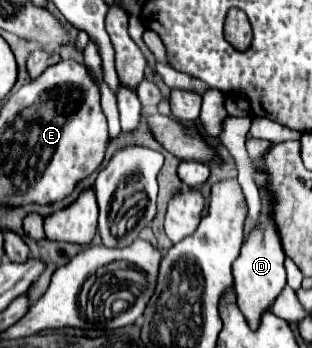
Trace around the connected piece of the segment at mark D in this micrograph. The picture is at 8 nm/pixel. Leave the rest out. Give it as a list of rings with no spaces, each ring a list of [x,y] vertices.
[[[258,168],[256,172],[256,182],[260,184],[260,216],[258,220],[254,220],[254,228],[250,230],[246,242],[242,244],[242,250],[234,262],[234,288],[238,294],[238,308],[240,312],[246,316],[248,324],[252,328],[256,328],[260,324],[260,316],[264,314],[264,310],[270,308],[270,304],[278,298],[280,290],[286,284],[286,270],[284,270],[284,248],[280,246],[280,232],[276,230],[274,222],[272,222],[272,206],[276,204],[276,198],[272,194],[272,188],[268,186],[266,180],[266,170]]]

